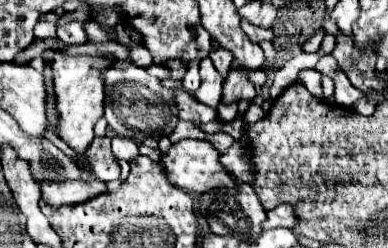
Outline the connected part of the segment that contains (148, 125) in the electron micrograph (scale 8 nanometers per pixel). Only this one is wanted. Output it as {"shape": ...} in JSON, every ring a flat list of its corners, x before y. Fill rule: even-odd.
{"shape":[[118,61,112,69,104,73,106,77,106,99,104,99,104,117,108,127,116,137,128,137,134,141,144,141,148,137,160,141,168,137,178,123,178,105,174,101,174,91,166,89,160,79,152,77,146,71,146,83,134,83,134,63],[142,121,142,123,126,123]]}

